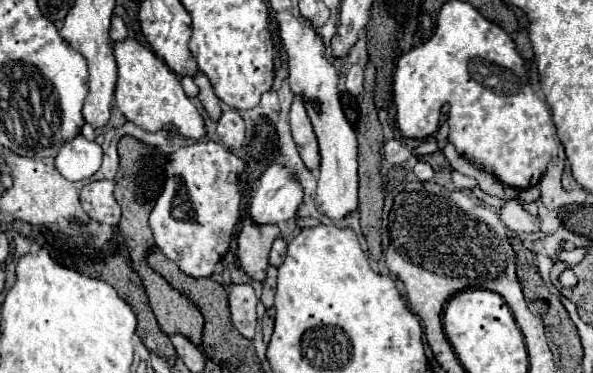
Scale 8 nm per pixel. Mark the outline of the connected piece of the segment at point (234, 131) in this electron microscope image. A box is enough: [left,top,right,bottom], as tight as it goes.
[218,109,244,149]

